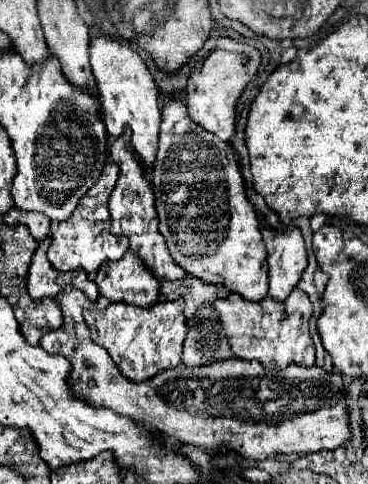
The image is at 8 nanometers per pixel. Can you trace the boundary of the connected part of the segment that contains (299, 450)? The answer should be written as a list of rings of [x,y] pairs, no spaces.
[[[67,287],[63,295],[59,295],[59,307],[63,315],[63,325],[55,331],[49,331],[41,339],[41,347],[47,353],[63,355],[71,361],[71,387],[83,397],[89,405],[113,409],[119,415],[127,415],[133,421],[141,421],[165,437],[173,437],[179,443],[189,443],[195,447],[205,447],[213,451],[233,451],[247,459],[267,459],[273,455],[307,455],[317,451],[329,451],[347,441],[349,425],[347,425],[347,405],[345,391],[339,373],[325,373],[319,367],[299,367],[291,365],[283,371],[263,371],[255,361],[243,361],[231,357],[227,361],[215,361],[209,365],[187,367],[179,365],[175,369],[167,369],[147,383],[127,383],[123,375],[119,375],[115,363],[111,363],[107,351],[89,339],[89,327],[83,319],[83,310],[96,309],[96,303],[87,301],[81,291]]]

